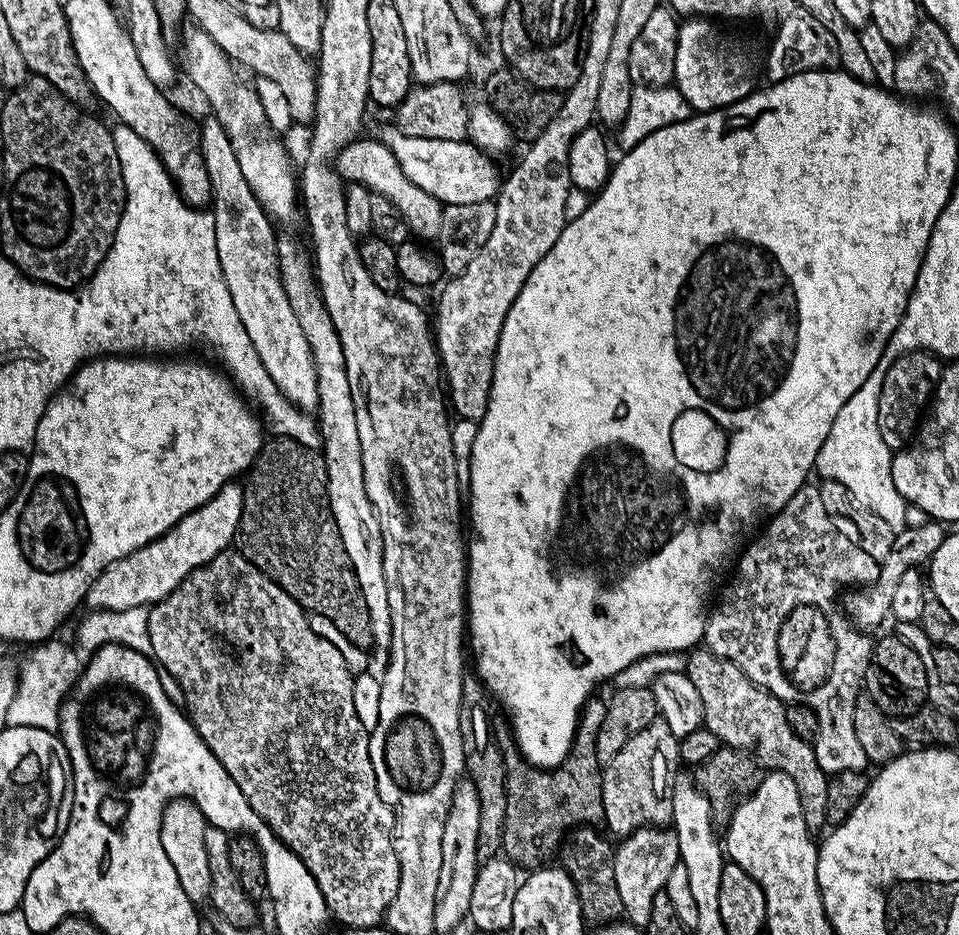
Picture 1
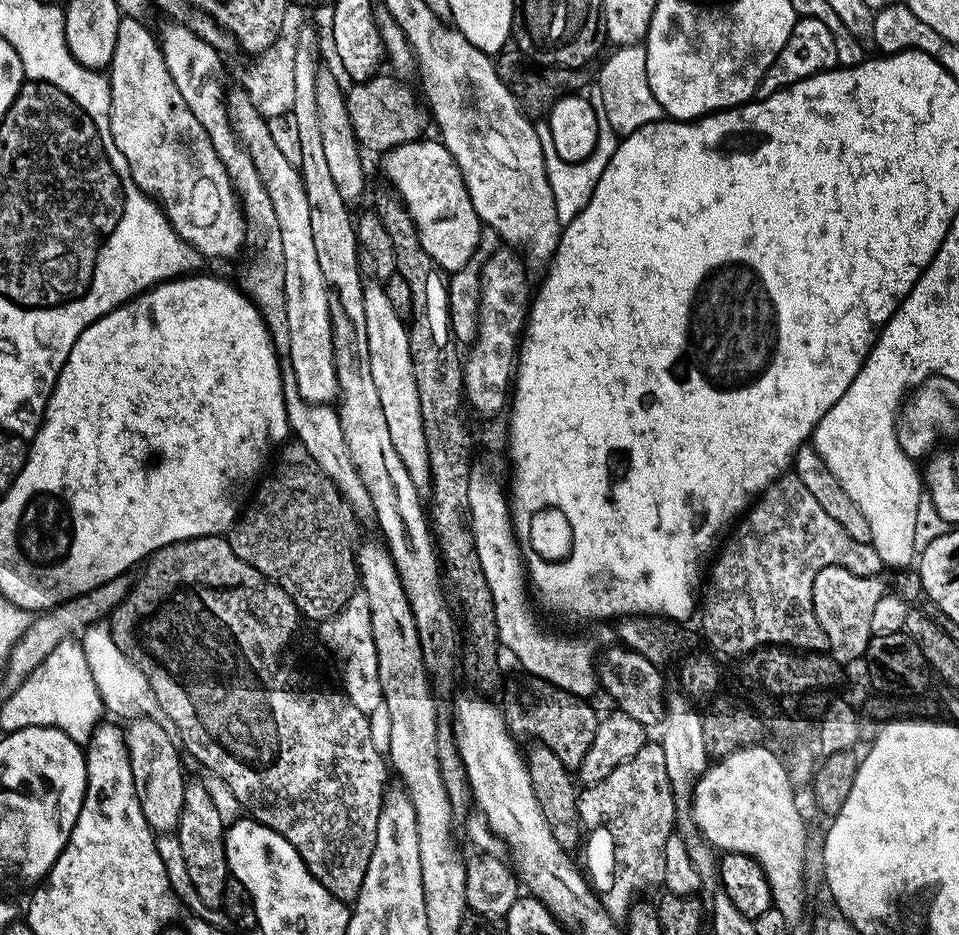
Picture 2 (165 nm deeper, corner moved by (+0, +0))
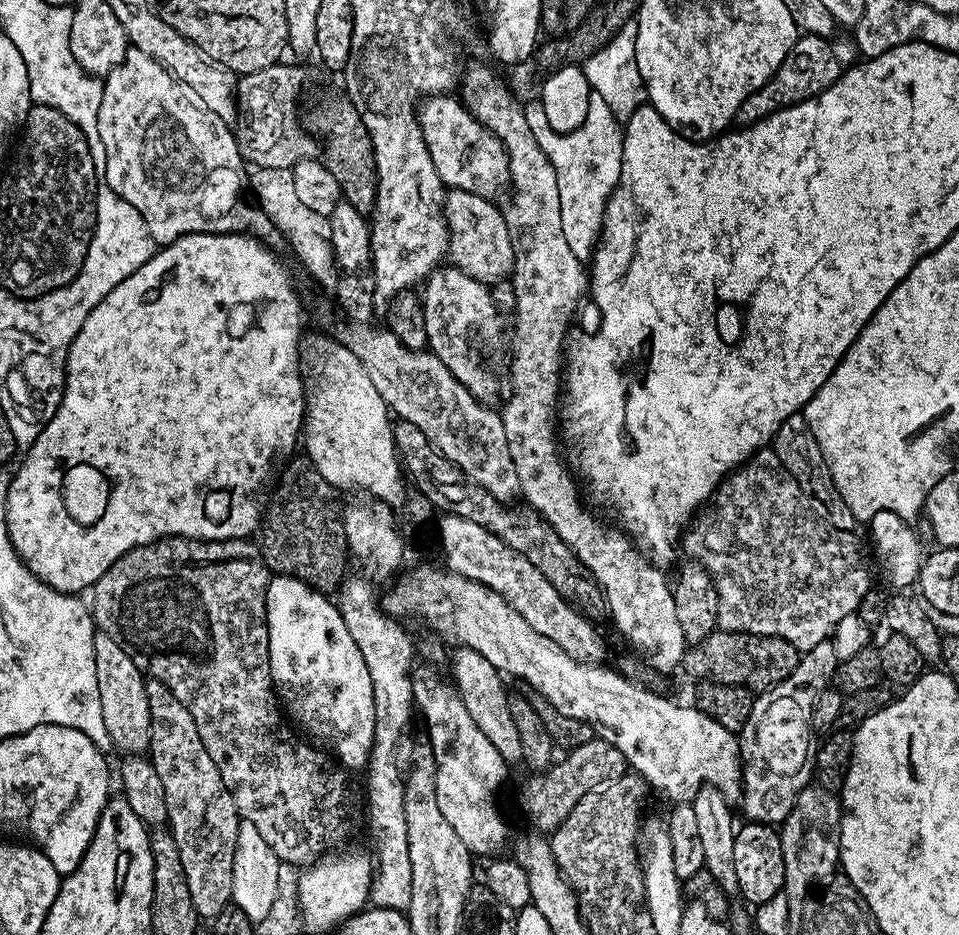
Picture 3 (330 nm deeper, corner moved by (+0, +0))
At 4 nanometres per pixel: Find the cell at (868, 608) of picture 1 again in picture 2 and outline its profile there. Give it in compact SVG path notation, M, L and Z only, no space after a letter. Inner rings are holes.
M843 564L826 566L818 570L814 578L812 609L828 639L830 655L845 666L865 655L866 648L862 641L867 642L873 637L874 606L878 606L878 598L886 594L882 581L880 576L862 576L859 571Z

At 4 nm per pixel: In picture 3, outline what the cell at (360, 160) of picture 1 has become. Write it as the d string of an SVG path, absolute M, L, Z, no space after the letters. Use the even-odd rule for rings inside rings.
M449 189L443 203L443 213L451 233L448 253L451 265L480 284L489 286L505 281L514 264L511 228L505 213L492 203L489 197L458 189Z

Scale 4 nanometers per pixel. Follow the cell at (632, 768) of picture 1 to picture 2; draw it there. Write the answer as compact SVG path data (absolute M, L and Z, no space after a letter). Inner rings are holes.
M660 743L644 744L642 750L634 754L634 758L622 762L618 770L612 771L610 778L602 778L602 782L587 785L579 793L579 797L578 814L586 833L586 843L583 845L584 864L588 867L586 876L595 895L600 898L621 896L622 899L631 901L632 895L644 892L642 885L663 885L666 874L666 842L670 842L674 834L675 828L672 827L676 824L678 801L672 790L670 774L666 774L666 754Z

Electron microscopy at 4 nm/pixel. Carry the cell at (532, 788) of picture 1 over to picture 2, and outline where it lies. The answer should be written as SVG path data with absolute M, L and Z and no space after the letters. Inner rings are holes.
M527 674L512 676L503 681L504 704L502 711L508 730L513 736L532 736L533 741L550 746L558 758L570 770L579 769L586 750L594 742L594 734L600 725L600 716L591 708L589 701L552 685L546 678Z

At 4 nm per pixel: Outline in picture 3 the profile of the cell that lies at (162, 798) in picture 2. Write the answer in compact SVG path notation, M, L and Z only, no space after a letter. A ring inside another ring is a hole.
M97 631L93 635L94 670L98 674L98 698L102 698L102 719L112 739L112 748L121 754L144 754L152 743L150 702L146 698L145 673L134 666L134 658L110 638L110 634Z

